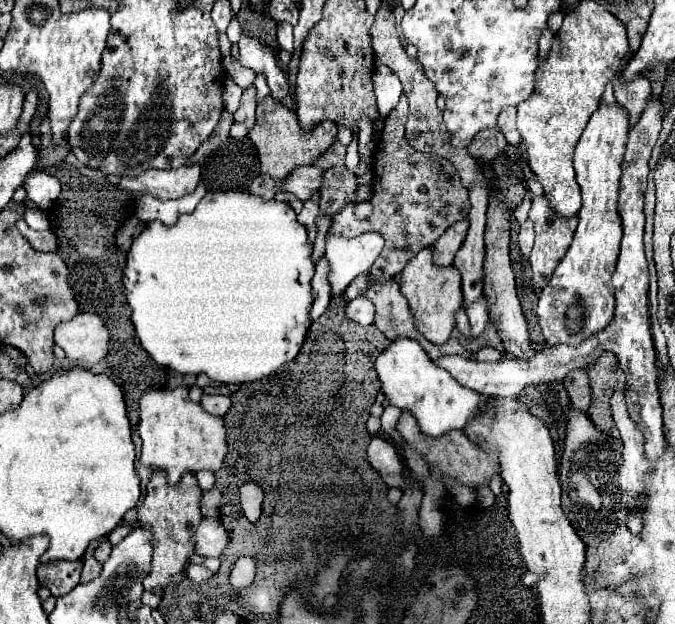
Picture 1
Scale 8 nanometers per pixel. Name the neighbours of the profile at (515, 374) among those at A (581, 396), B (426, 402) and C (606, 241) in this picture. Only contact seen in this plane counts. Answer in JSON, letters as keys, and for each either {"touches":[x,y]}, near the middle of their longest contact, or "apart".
{"A":{"touches":[571,371]},"B":{"touches":[456,380]},"C":{"touches":[567,343]}}

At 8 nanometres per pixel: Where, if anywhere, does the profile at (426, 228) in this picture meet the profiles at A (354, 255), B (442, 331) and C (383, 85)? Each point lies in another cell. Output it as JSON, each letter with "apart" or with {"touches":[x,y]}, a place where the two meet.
{"A":{"touches":[359,235]},"B":{"touches":[412,257]},"C":{"touches":[394,108]}}

